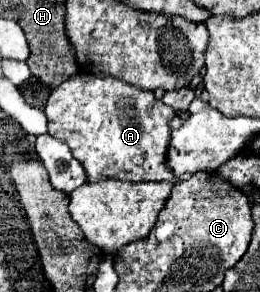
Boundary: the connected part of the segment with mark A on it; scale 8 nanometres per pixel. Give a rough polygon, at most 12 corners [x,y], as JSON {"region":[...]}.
{"region":[[76,75],[48,133],[90,183],[174,183],[176,113],[152,91]]}

